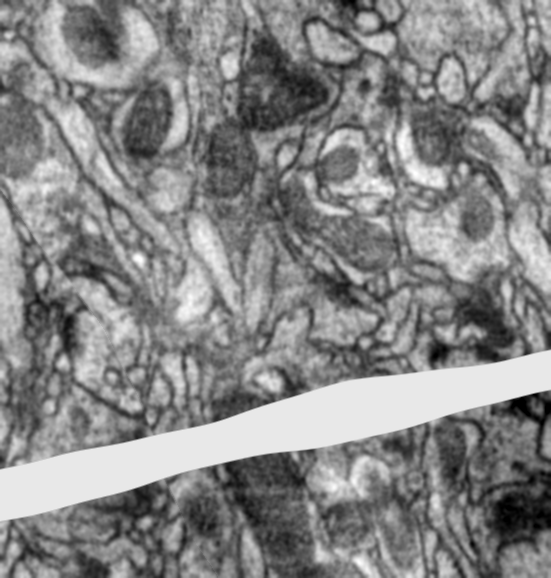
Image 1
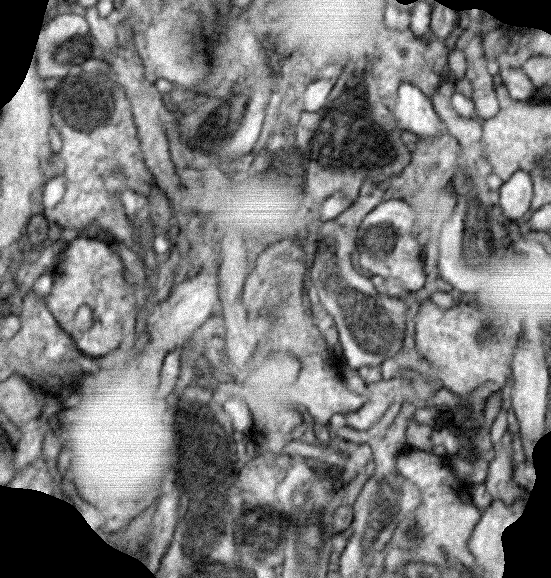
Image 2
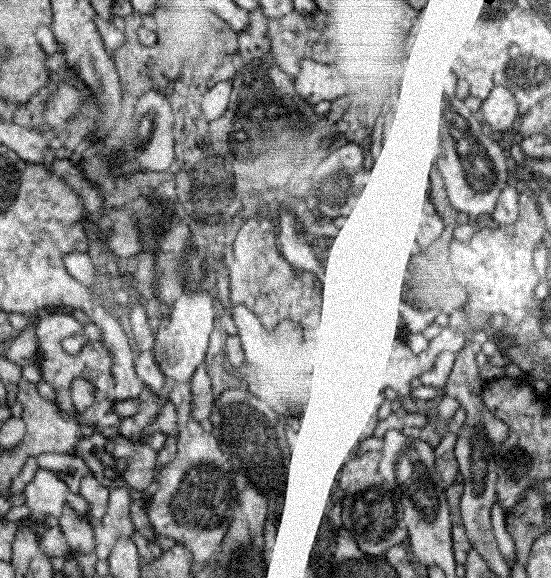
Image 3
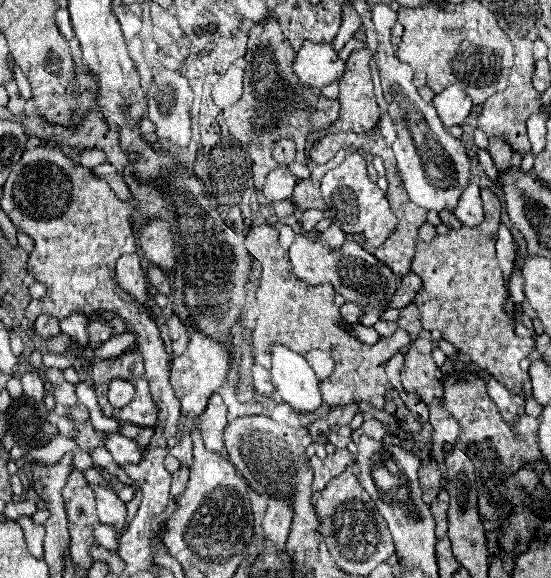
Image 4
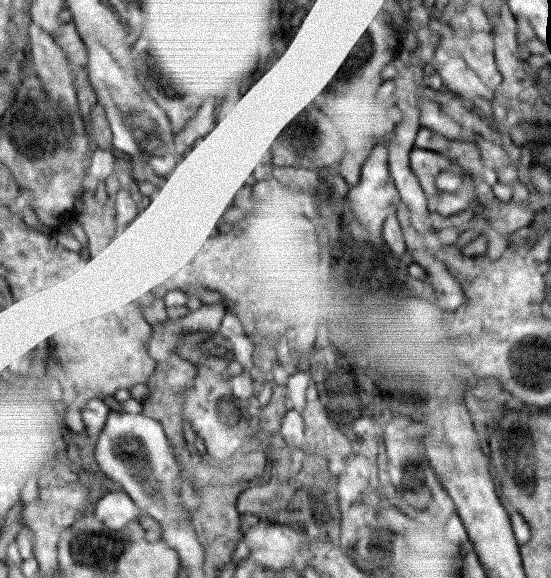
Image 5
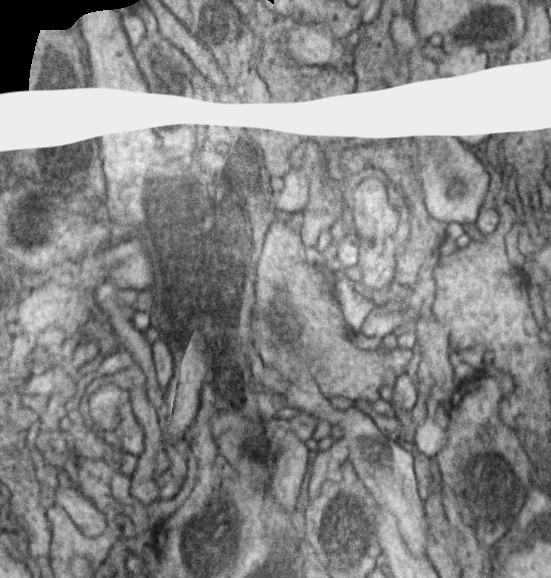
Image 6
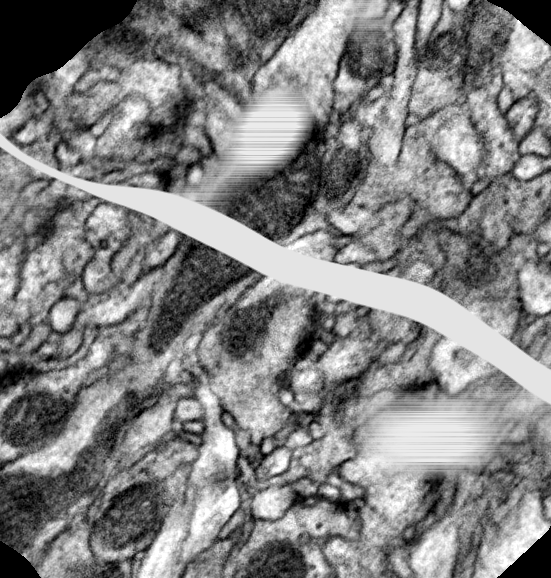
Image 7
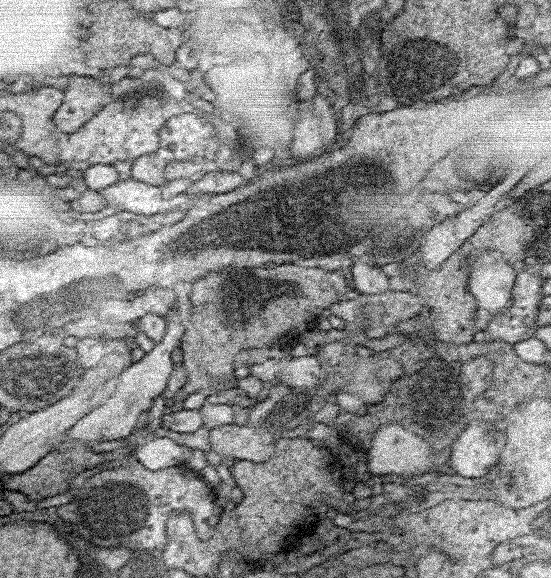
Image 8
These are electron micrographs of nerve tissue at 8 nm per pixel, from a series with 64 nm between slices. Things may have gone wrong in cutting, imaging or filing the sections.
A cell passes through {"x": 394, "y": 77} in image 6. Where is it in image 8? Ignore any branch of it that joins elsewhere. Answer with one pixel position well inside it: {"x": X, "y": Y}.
{"x": 478, "y": 371}

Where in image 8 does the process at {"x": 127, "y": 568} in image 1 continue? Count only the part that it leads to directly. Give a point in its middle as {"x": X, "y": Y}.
{"x": 82, "y": 98}

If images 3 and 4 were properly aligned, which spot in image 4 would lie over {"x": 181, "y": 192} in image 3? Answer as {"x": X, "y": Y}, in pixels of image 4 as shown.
{"x": 200, "y": 178}

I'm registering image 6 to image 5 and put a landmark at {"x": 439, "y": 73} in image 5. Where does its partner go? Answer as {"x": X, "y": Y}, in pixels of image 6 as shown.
{"x": 107, "y": 525}

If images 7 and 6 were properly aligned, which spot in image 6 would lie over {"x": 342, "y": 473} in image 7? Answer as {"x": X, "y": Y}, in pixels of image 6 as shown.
{"x": 456, "y": 348}

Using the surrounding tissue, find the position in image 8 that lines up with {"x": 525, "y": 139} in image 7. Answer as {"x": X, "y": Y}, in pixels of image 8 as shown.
{"x": 546, "y": 328}

